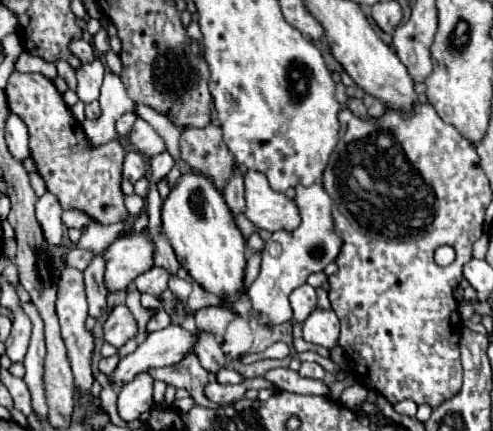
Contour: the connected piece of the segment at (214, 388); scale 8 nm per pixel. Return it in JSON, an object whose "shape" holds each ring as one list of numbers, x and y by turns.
{"shape":[[263,378,245,380,245,382,235,384,235,386,223,386,223,384,219,384,217,380,213,380,213,382,209,382,209,386,205,388,205,396,207,396,211,402,215,402,215,404,225,406,225,404,233,404,233,402,241,400,243,394,245,394,249,388,261,390,261,388,273,388,273,384,269,384,269,382,263,380]]}

